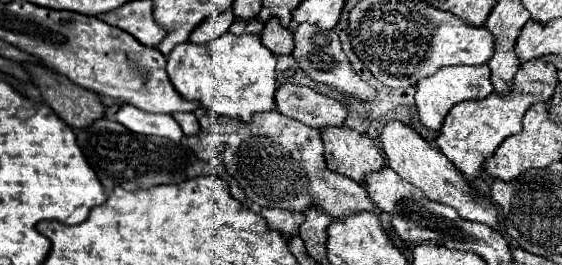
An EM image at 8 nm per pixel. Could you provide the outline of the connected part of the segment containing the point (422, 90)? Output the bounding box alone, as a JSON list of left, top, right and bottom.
[415,66,493,130]

